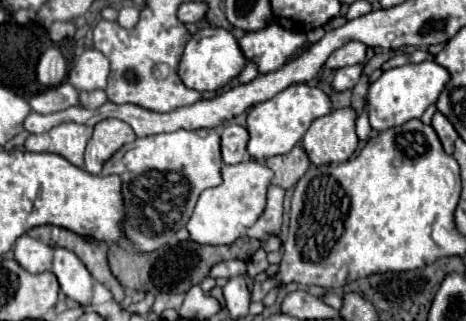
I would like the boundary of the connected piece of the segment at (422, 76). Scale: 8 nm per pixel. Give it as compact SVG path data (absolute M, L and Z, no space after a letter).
M420 62L420 64L404 64L398 68L386 70L376 82L372 82L368 90L368 114L370 126L378 132L388 130L392 126L400 126L412 118L420 118L424 110L434 104L444 90L450 74L438 62Z

